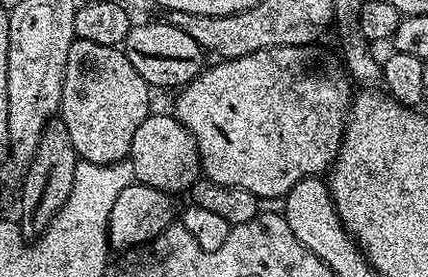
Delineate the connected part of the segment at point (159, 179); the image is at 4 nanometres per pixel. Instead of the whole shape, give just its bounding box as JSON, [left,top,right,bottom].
[130,112,202,195]

